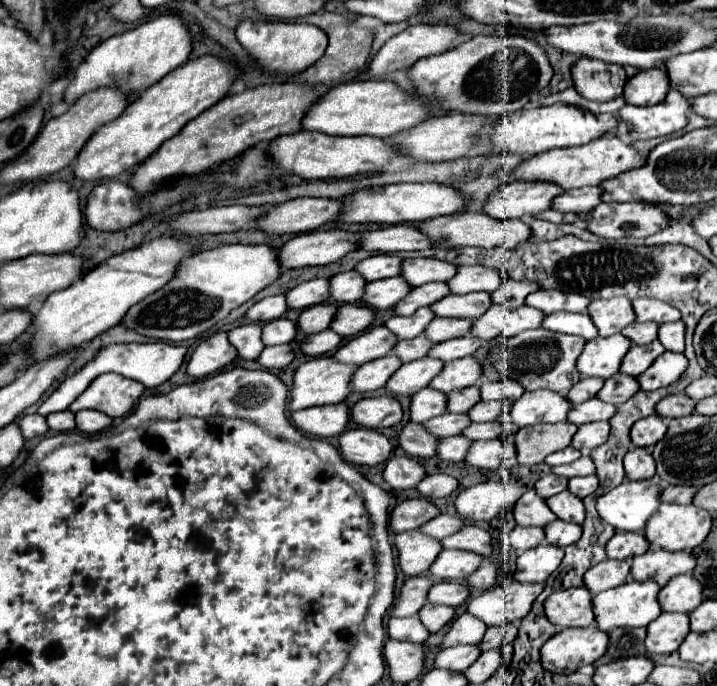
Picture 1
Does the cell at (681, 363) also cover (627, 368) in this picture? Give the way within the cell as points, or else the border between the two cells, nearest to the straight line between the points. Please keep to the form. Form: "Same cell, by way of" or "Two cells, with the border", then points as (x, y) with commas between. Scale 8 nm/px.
Two cells, with the border (636, 378), (640, 373), (643, 373), (646, 369), (648, 369), (648, 367), (650, 367), (650, 365), (652, 365), (652, 363), (663, 352), (666, 351)

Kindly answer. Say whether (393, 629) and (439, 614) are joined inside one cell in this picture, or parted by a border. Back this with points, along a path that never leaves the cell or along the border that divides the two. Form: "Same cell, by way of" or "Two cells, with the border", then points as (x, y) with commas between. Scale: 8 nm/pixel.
Two cells, with the border (418, 614), (420, 621), (422, 621), (424, 627), (426, 627), (426, 629), (428, 629), (428, 631), (431, 634)

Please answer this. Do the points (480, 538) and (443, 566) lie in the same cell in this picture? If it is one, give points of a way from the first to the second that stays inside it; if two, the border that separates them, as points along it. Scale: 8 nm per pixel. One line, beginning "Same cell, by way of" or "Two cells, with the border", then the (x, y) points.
Two cells, with the border (443, 549), (459, 549), (464, 551), (472, 551), (472, 553), (478, 553), (478, 555), (482, 555), (482, 557), (485, 558)

